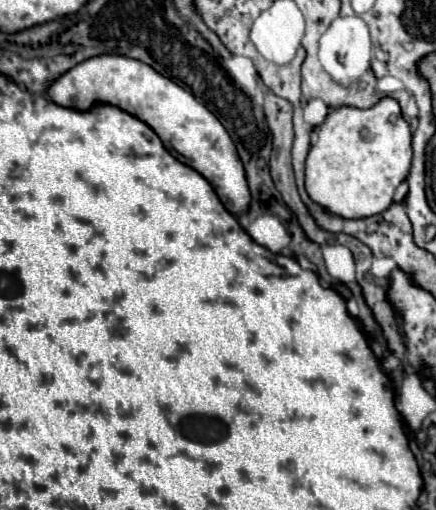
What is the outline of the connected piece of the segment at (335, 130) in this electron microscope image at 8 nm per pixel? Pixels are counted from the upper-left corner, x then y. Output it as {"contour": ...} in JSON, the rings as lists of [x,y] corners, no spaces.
{"contour":[[[391,97],[381,99],[371,109],[339,107],[327,115],[327,119],[323,121],[317,133],[317,143],[311,147],[307,155],[307,165],[305,165],[305,189],[317,205],[321,205],[331,215],[339,215],[345,219],[371,217],[391,207],[393,193],[399,187],[399,183],[405,181],[413,155],[409,125],[403,119],[391,121],[393,115],[399,117],[401,111],[399,111],[399,103]]]}

